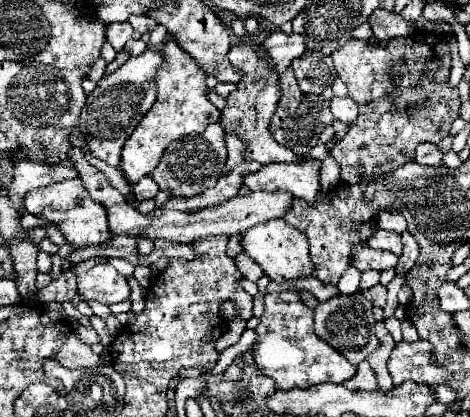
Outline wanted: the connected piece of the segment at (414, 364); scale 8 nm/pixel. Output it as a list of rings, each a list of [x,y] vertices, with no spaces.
[[[419,338],[417,342],[401,340],[389,358],[387,368],[393,370],[393,384],[399,386],[405,380],[428,386],[447,384],[449,374],[445,374],[443,366],[433,362],[433,346]]]

